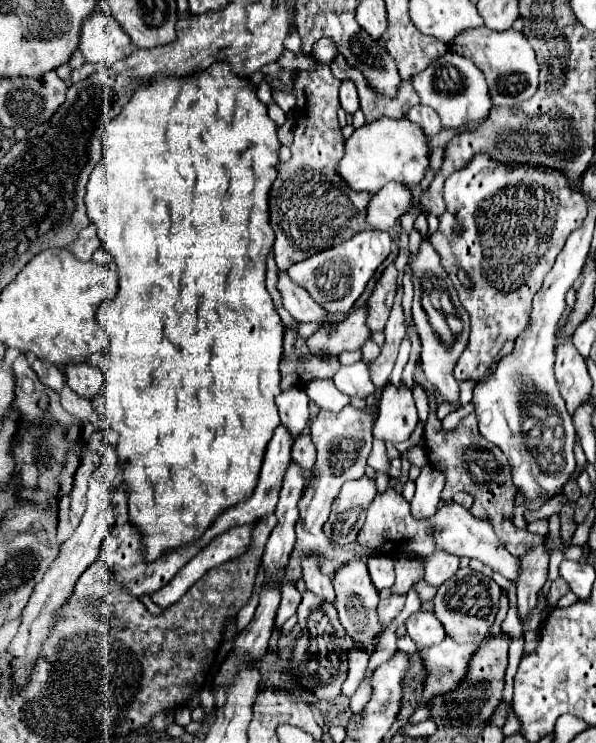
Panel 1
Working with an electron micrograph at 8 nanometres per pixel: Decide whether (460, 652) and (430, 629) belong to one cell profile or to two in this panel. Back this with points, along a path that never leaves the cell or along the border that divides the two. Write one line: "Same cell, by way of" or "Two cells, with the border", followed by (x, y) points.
Two cells, with the border (418, 650), (421, 650), (422, 648), (431, 648), (433, 645), (439, 644), (447, 635)

